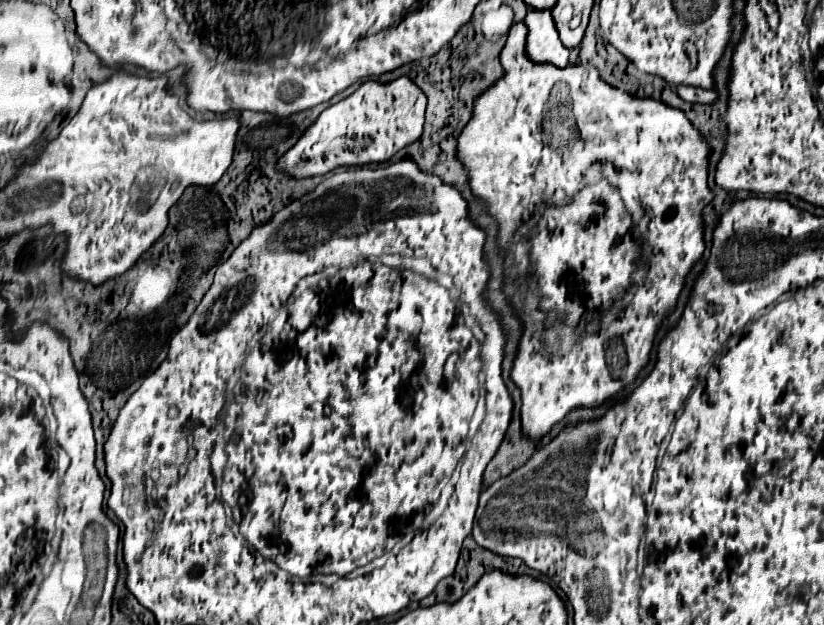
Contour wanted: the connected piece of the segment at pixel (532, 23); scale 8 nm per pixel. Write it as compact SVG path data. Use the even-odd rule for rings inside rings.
M528 10L524 24L528 26L526 52L534 62L550 62L554 66L568 64L570 50L562 46L550 10Z

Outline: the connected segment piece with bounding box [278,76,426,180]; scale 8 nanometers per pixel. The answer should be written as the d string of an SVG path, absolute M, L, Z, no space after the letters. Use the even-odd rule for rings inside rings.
M400 76L386 84L378 80L368 80L360 84L360 88L354 94L326 108L310 124L310 128L304 130L302 138L298 138L298 142L282 156L282 160L278 160L278 172L286 174L290 180L304 180L312 176L324 176L340 166L364 166L370 162L388 162L398 150L418 140L424 126L424 110L426 96L408 76Z

